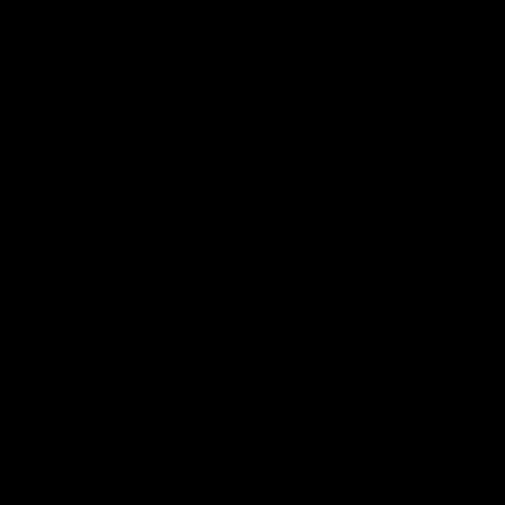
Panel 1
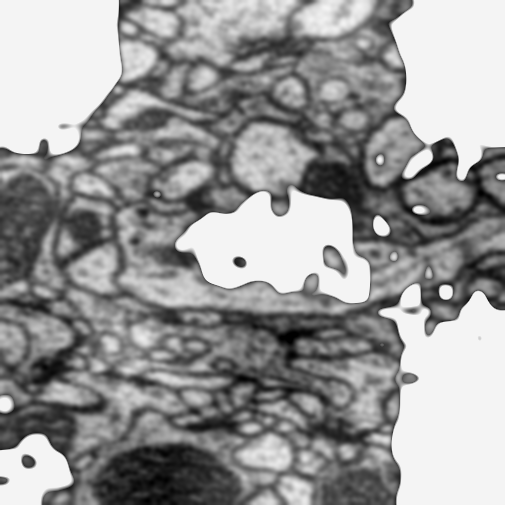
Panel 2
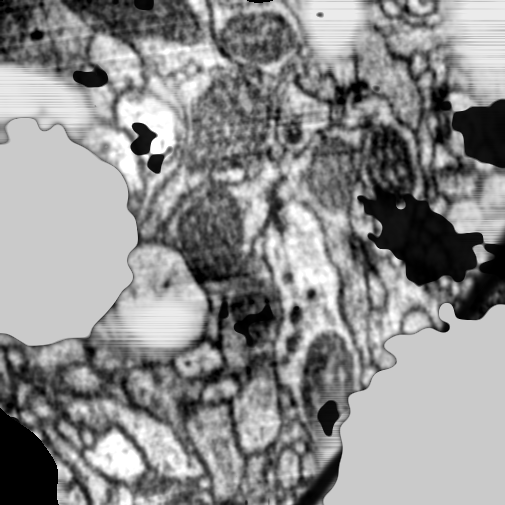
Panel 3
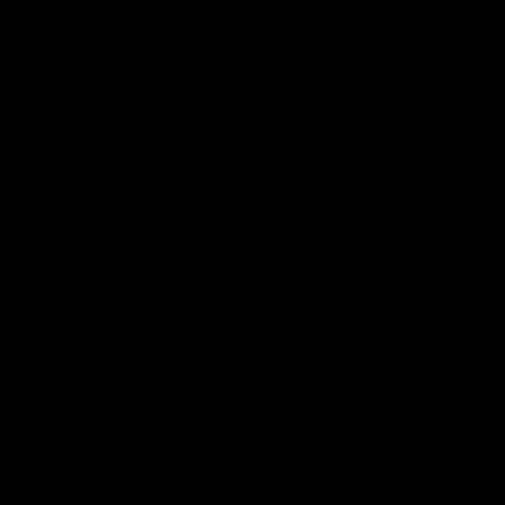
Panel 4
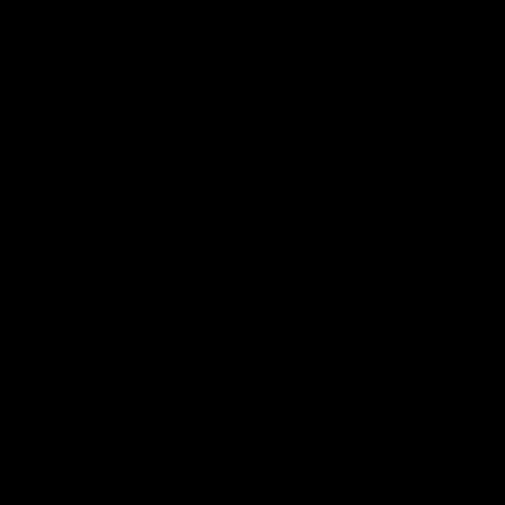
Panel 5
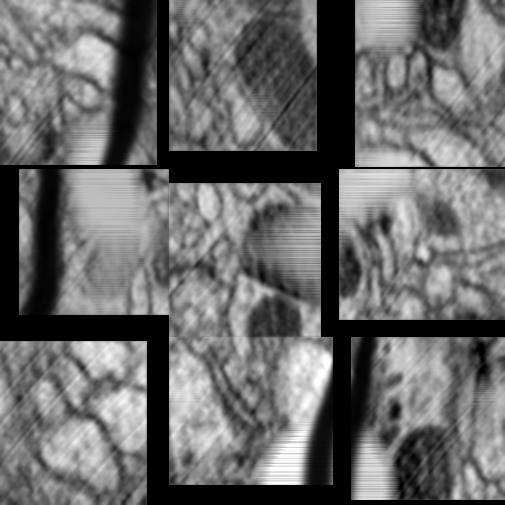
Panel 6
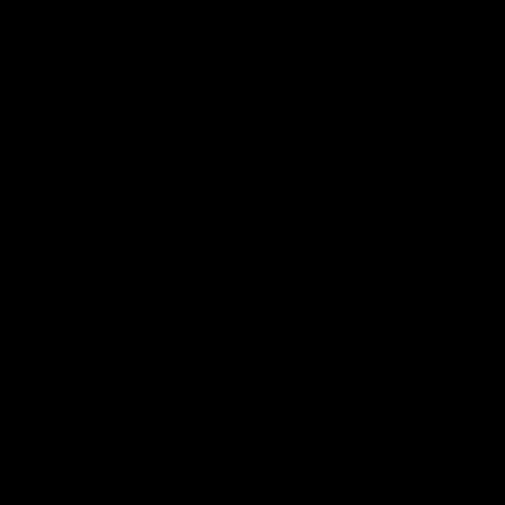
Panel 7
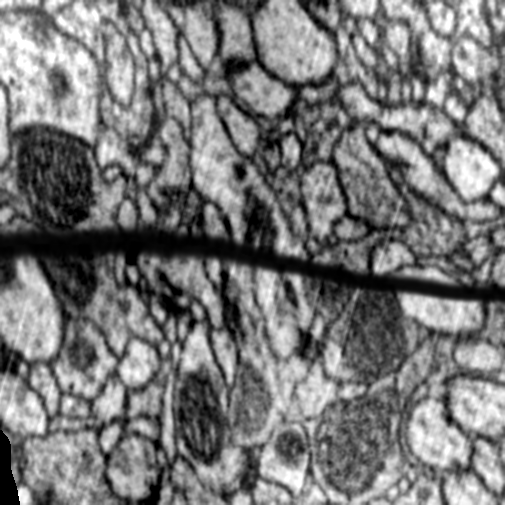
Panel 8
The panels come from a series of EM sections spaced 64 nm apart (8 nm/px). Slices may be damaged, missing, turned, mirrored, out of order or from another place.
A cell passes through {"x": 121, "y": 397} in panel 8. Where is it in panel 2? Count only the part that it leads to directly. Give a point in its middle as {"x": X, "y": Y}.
{"x": 298, "y": 493}

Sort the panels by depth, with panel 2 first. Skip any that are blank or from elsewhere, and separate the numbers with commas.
2, 6, 3, 8

